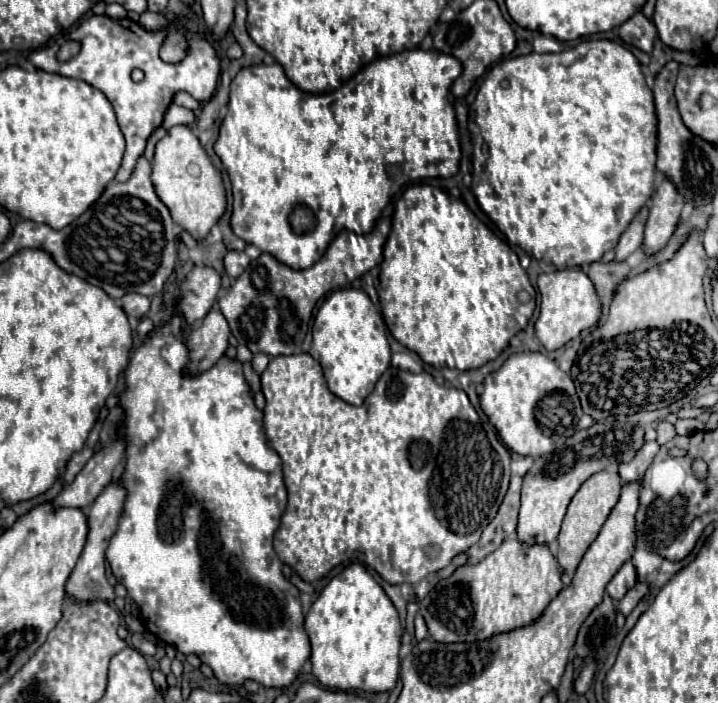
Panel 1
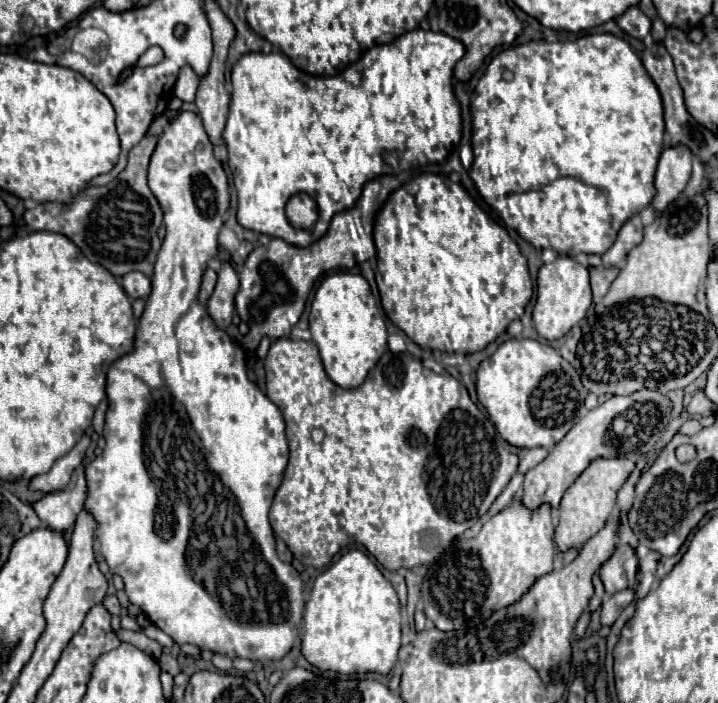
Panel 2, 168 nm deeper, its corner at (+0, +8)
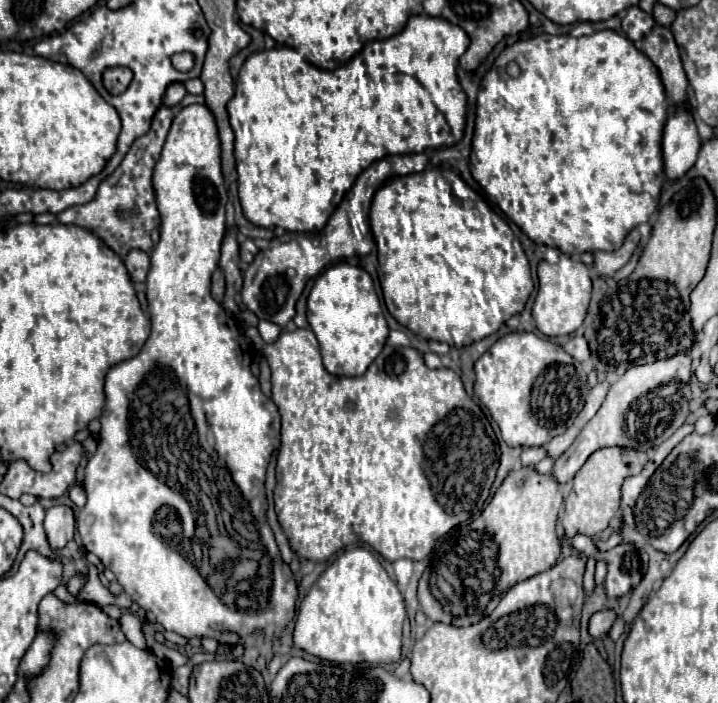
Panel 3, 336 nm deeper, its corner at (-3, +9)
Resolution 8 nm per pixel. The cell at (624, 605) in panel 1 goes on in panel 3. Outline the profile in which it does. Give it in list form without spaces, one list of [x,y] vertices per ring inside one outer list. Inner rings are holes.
[[[613,610],[595,612],[595,614],[591,616],[591,620],[589,620],[589,634],[591,634],[594,639],[603,640],[603,638],[609,634],[615,618],[617,618],[617,616],[615,616]]]

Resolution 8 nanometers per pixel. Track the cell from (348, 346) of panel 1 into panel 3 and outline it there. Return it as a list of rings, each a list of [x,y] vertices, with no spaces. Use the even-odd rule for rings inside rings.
[[[347,262],[329,266],[315,280],[307,296],[307,322],[319,340],[325,368],[335,376],[361,376],[389,334],[373,278],[365,268]]]

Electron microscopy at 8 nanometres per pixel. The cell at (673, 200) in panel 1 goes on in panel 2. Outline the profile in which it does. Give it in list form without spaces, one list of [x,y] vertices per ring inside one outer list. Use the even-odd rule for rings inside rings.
[[[666,147],[660,155],[658,161],[658,171],[656,171],[656,197],[652,201],[652,207],[656,213],[662,213],[666,205],[674,203],[692,173],[692,153],[688,147]]]

